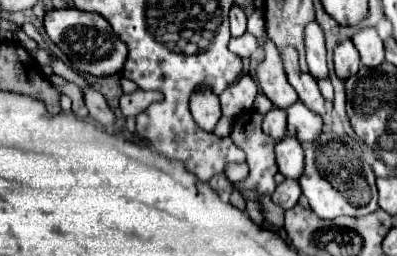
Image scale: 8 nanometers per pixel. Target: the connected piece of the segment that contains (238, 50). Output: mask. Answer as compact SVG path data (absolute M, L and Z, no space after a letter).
M244 33L242 37L236 37L236 39L232 37L230 43L228 43L228 49L232 53L240 55L240 59L248 59L248 57L252 57L258 51L258 41L256 41L254 35Z

